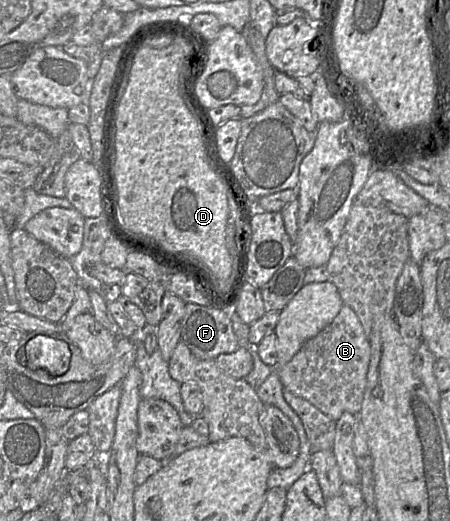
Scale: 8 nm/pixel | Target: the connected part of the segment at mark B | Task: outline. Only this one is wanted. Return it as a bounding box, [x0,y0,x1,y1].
[276,304,369,421]

